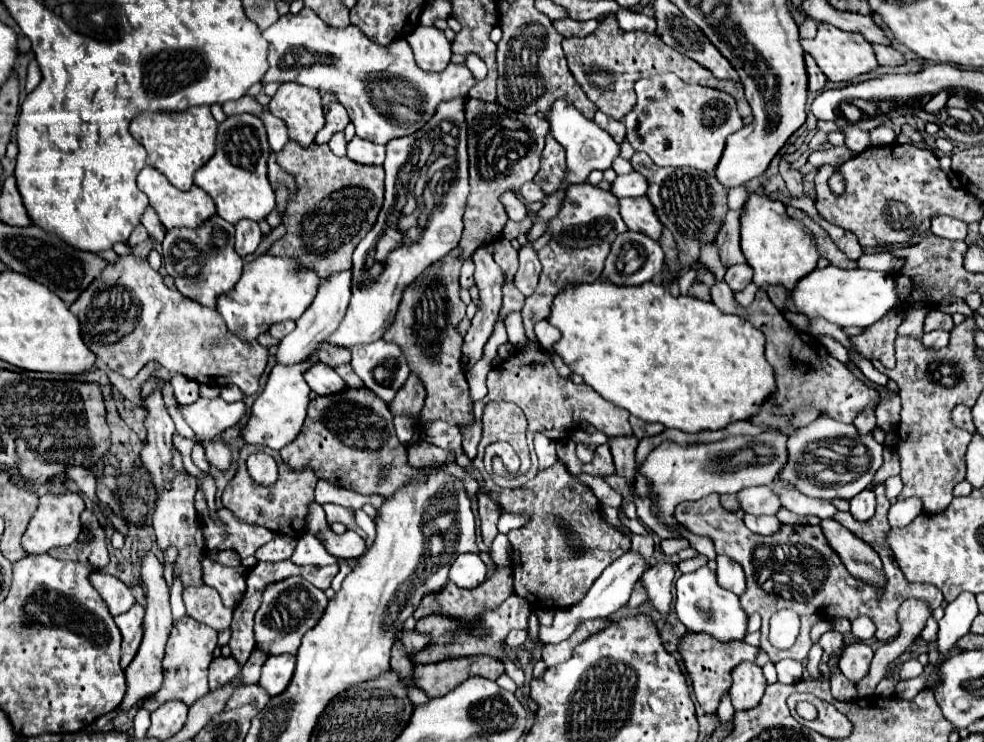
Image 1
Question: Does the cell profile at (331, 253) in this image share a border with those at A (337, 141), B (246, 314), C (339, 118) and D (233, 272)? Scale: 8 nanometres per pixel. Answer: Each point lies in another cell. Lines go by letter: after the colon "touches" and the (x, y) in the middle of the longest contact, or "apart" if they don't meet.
A: touches (334, 152)
B: touches (295, 262)
C: touches (320, 143)
D: apart

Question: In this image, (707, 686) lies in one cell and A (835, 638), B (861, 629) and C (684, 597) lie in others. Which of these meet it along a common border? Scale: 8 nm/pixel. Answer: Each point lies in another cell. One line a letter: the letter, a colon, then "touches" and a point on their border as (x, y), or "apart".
A: apart
B: apart
C: touches (714, 636)

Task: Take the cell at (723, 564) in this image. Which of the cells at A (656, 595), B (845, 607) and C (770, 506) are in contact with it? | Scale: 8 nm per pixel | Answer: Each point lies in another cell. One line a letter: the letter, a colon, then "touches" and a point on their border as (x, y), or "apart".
A: apart
B: touches (742, 569)
C: apart

